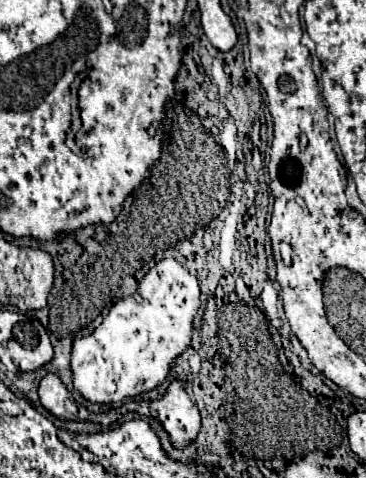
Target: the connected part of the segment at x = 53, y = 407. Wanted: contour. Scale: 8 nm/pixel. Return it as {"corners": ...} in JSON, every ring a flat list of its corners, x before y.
{"corners":[[48,373,42,377,40,385,38,385,38,395,42,405,60,419,66,419,66,411,64,411,64,401,68,399,68,389,66,385,60,381,58,375]]}

